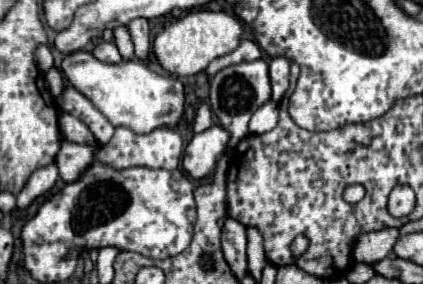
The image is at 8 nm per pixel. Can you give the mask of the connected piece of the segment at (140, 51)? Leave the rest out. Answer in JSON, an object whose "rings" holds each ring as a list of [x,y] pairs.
{"rings":[[[135,18],[133,22],[127,24],[133,44],[135,44],[135,56],[147,64],[149,62],[149,50],[151,50],[151,42],[149,42],[149,22],[145,18]]]}

